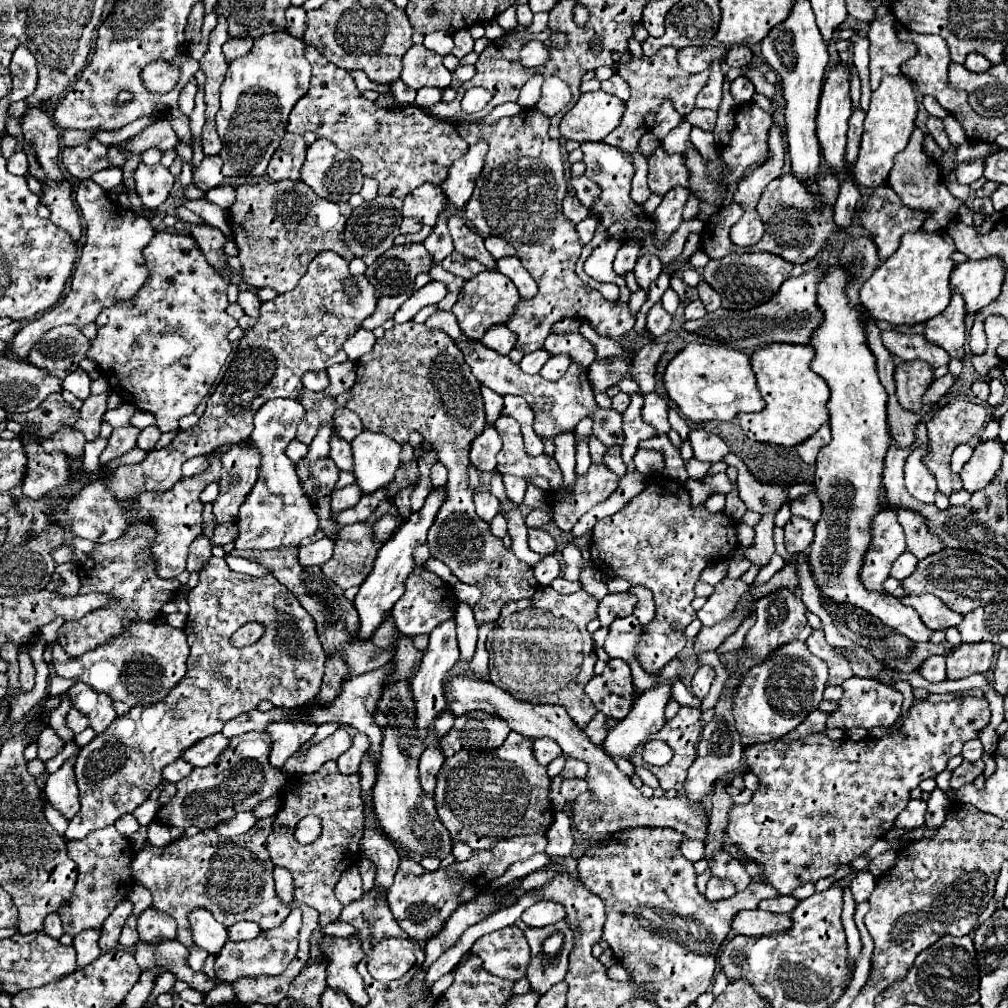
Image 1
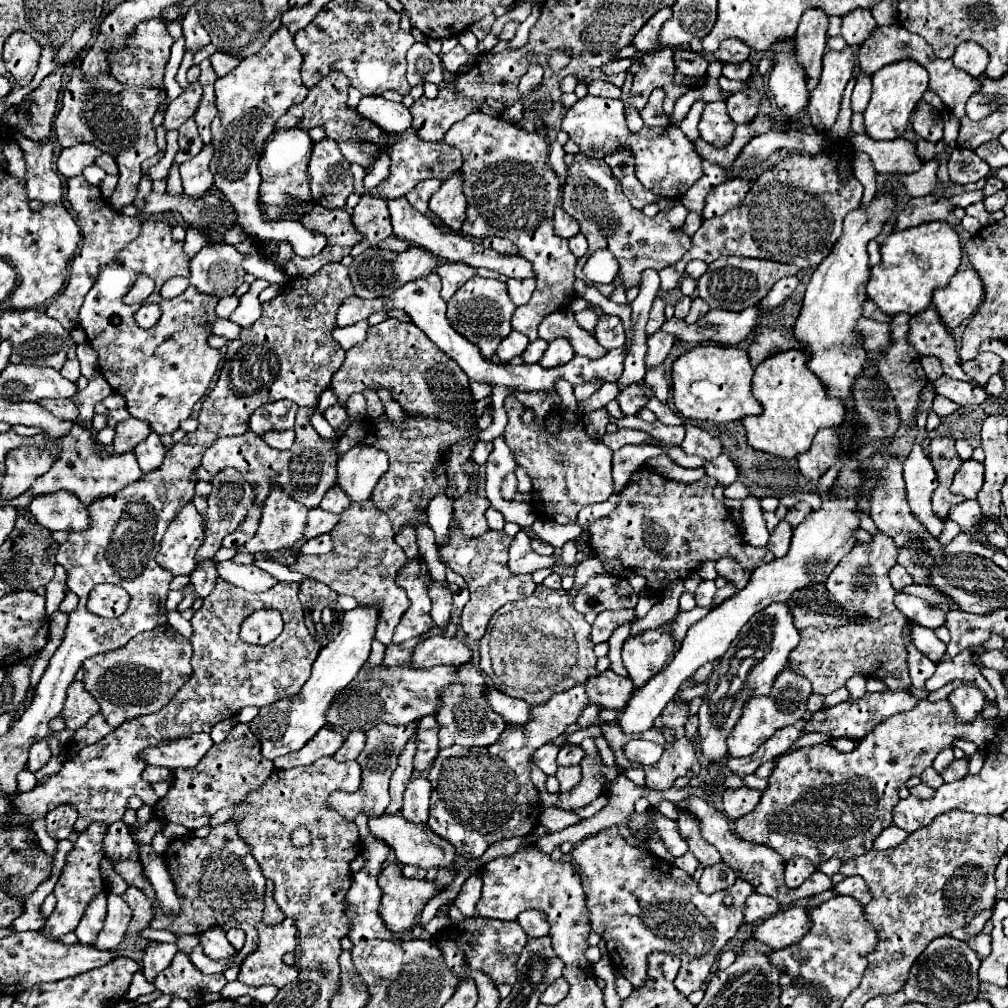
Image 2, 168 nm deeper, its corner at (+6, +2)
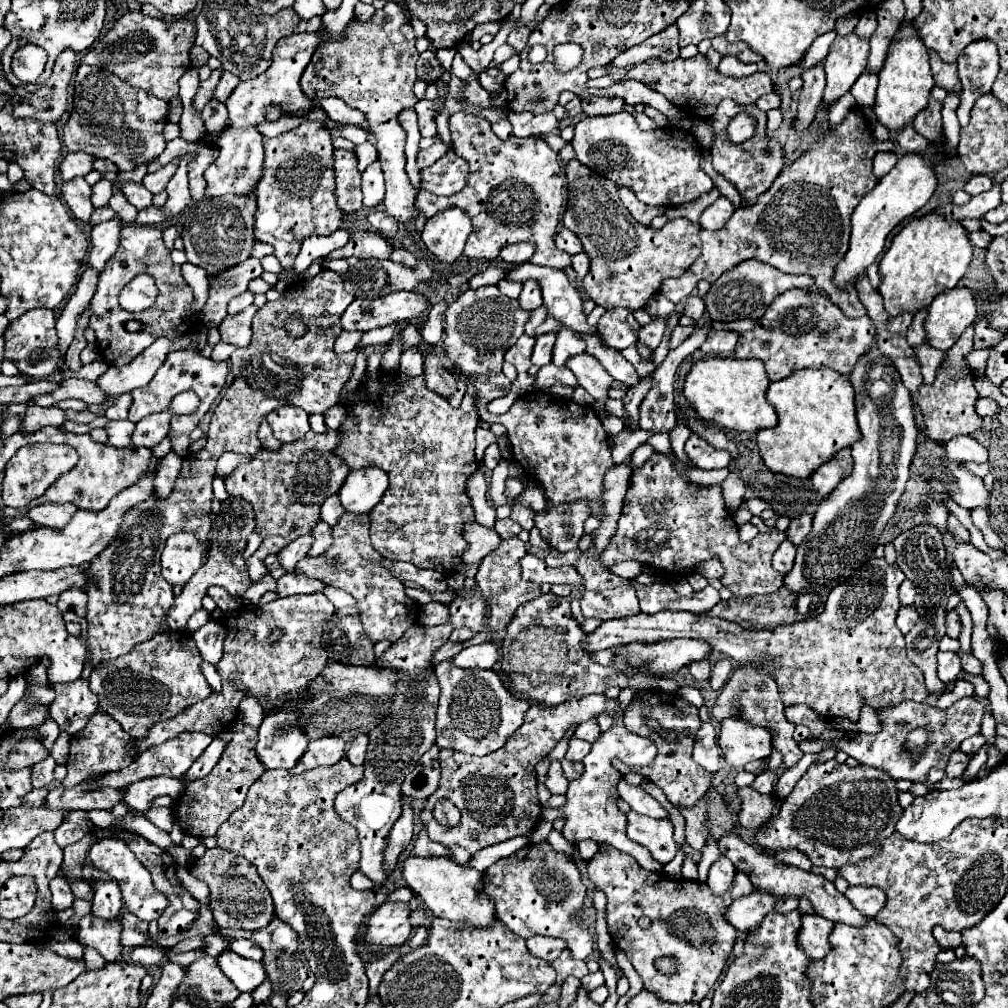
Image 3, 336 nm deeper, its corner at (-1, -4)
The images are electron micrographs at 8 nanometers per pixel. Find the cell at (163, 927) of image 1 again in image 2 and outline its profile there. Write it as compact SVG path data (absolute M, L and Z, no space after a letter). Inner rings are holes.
M148 941L148 947L144 949L144 961L142 961L142 973L144 973L146 981L154 983L156 975L172 963L176 953L178 953L176 943Z

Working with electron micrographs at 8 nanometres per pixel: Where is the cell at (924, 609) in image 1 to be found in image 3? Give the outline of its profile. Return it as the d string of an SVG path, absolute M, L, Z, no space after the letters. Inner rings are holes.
M905 605L899 609L899 615L897 615L897 627L901 629L901 633L905 635L915 623L919 621L919 613L913 605Z

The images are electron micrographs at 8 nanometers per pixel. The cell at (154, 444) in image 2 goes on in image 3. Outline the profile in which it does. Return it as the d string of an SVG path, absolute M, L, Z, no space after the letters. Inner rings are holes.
M173 451L159 459L159 467L155 467L155 493L159 497L167 497L175 485L175 479L181 469L181 457Z

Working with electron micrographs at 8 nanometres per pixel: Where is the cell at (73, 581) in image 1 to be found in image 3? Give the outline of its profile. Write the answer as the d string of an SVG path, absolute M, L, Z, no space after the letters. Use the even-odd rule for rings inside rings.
M51 718L38 727L40 735L43 737L43 745L50 750L60 733L60 728L57 723Z

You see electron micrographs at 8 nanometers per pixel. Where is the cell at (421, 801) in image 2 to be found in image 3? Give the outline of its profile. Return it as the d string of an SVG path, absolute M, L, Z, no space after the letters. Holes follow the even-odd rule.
M421 827L415 843L413 843L413 853L415 855L421 855L421 857L437 857L437 855L449 855L449 851L439 845L439 843L433 843L427 835L427 829Z

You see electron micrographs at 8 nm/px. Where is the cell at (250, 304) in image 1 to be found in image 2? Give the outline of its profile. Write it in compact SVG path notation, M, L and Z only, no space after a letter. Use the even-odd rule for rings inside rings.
M258 279L254 281L254 285L250 287L250 291L244 295L244 299L240 299L240 305L236 307L236 311L228 317L230 321L234 321L236 325L240 325L242 329L246 327L252 327L254 321L260 317L262 313L262 307L260 307L260 301L258 301L258 293L268 287L270 283L264 281L264 279Z

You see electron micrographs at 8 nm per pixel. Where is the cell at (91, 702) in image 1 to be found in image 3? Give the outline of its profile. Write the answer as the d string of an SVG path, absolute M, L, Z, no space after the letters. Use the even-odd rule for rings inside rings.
M85 679L57 683L51 689L55 689L55 701L49 705L49 715L63 731L77 735L97 711L97 695L91 693L89 681Z

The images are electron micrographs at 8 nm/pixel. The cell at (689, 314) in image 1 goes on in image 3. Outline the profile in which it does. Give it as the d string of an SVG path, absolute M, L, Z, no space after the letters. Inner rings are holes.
M689 297L687 303L685 303L683 315L687 315L687 317L691 317L691 319L697 321L697 319L703 317L703 313L705 313L705 303L703 303L703 299L701 299L701 297Z

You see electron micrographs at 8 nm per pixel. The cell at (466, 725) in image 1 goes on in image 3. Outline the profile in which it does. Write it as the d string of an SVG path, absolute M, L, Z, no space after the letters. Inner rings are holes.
M449 661L435 667L441 687L437 707L437 745L441 749L461 751L469 755L487 755L501 749L523 723L525 711L531 707L529 699L513 697L501 683L501 675L491 669L461 669Z

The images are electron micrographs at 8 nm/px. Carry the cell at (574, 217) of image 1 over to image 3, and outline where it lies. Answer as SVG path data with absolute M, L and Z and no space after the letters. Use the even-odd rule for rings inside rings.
M561 227L561 231L555 237L555 245L561 251L569 253L569 255L575 255L575 253L581 253L583 251L583 245L579 243L579 237L573 231L567 231L567 227Z

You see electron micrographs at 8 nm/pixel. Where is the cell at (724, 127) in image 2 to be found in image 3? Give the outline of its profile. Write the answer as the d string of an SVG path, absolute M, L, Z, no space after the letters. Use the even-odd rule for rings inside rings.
M723 99L719 103L715 115L709 119L709 125L713 127L713 147L711 147L713 167L725 179L729 179L731 183L735 183L735 187L741 191L741 195L743 195L743 199L747 199L747 203L755 203L757 195L761 195L763 191L767 191L767 187L771 187L773 179L781 173L781 167L783 167L781 145L775 139L767 139L767 135L765 135L765 123L767 123L765 113L759 111L755 105L737 105L731 99ZM739 111L745 111L751 117L757 119L755 135L747 143L727 143L727 127L729 127L731 119Z

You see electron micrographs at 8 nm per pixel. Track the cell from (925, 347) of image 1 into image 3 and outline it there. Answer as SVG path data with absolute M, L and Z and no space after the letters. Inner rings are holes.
M791 289L785 291L783 295L779 295L779 299L775 299L775 303L771 303L771 307L765 311L765 315L757 321L757 325L751 331L741 333L739 337L739 345L735 349L735 357L737 359L759 359L765 363L765 371L769 375L771 381L779 381L787 375L791 375L795 369L801 367L831 367L843 375L849 375L855 367L855 363L859 361L861 355L865 355L873 343L875 343L875 325L871 323L871 319L865 315L861 319L851 319L845 317L841 313L841 309L831 303L831 299L827 299L825 295L821 295L819 291L799 291L799 289Z

